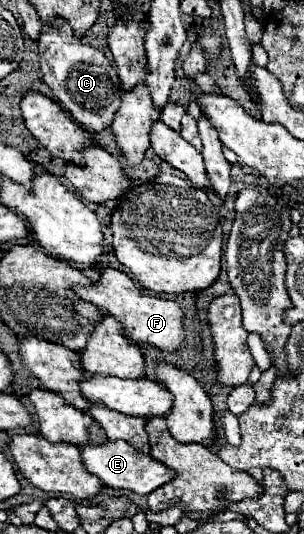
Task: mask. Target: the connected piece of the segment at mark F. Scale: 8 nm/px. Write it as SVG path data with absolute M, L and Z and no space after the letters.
M103 268L99 272L99 280L87 288L75 286L75 292L81 294L81 298L85 298L87 302L107 310L115 320L119 320L125 328L125 334L135 342L135 344L147 344L153 346L157 350L163 352L177 352L181 350L181 344L185 340L185 314L181 304L177 304L175 300L165 300L165 298L157 298L151 296L147 292L143 292L143 288L139 288L139 284L123 274L121 270L115 268Z

